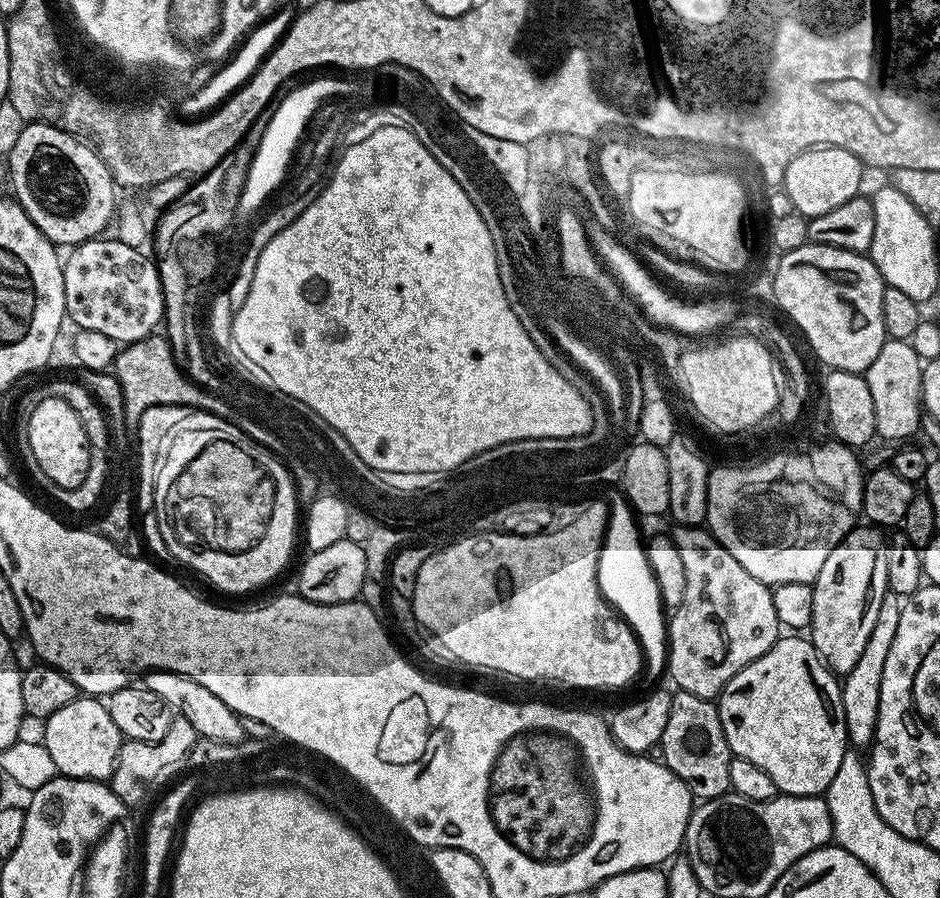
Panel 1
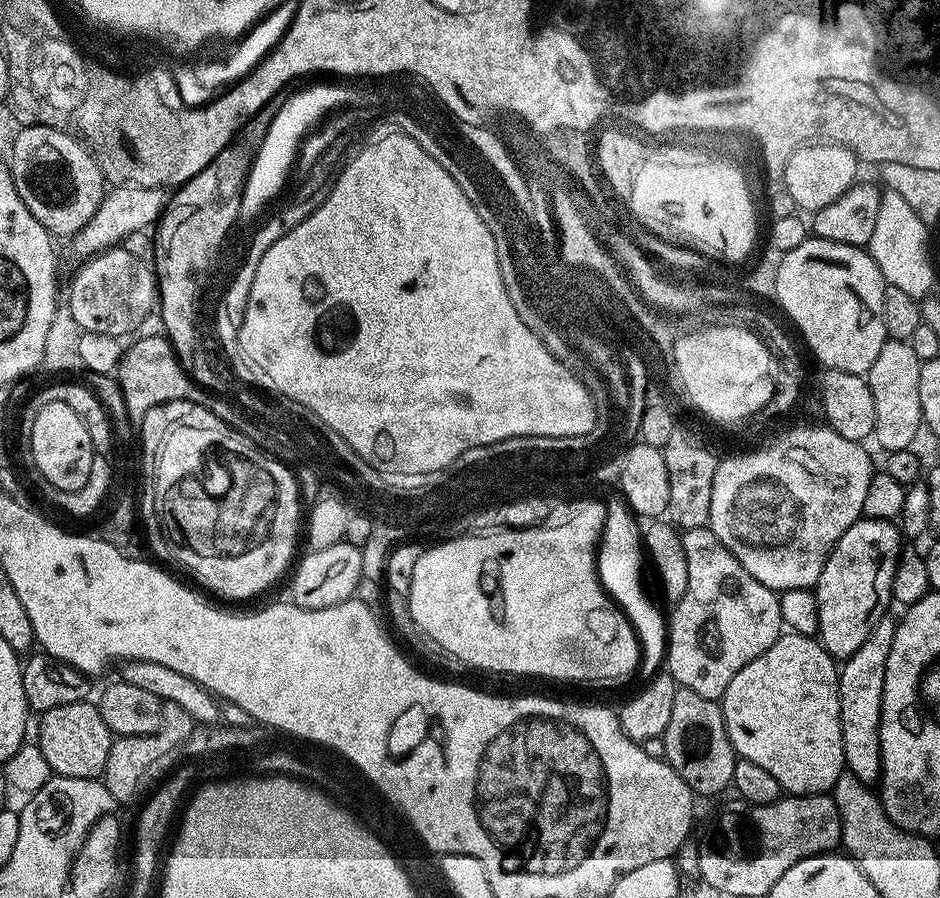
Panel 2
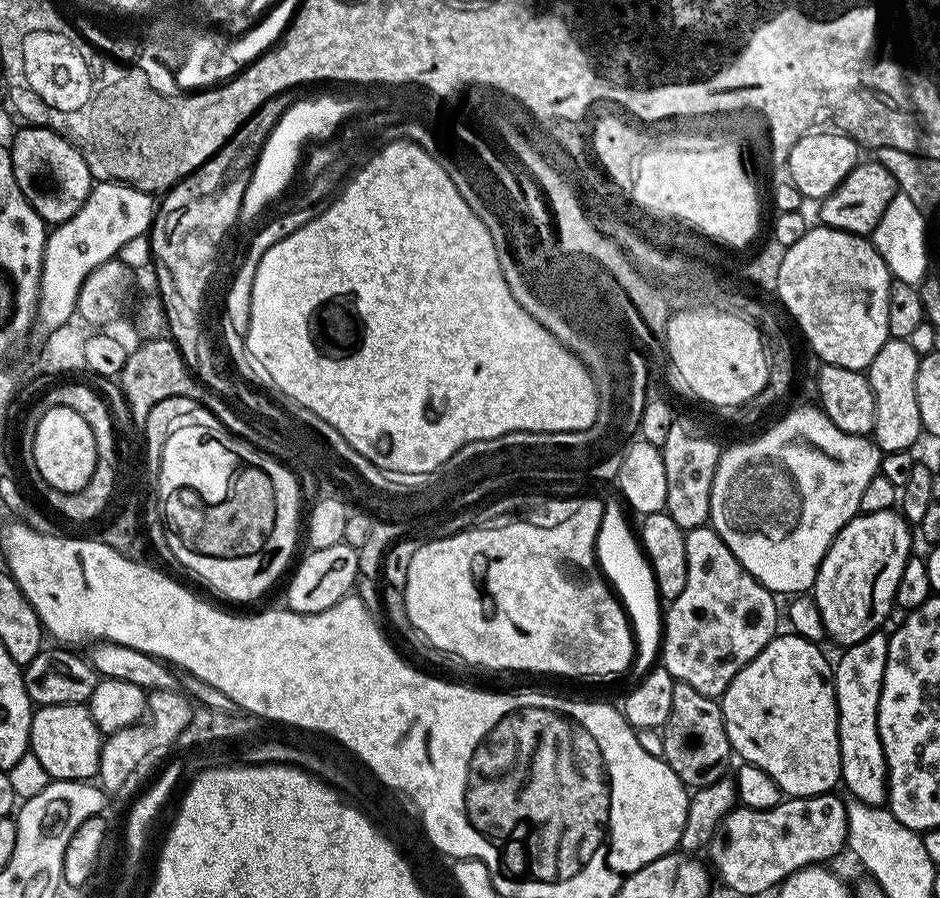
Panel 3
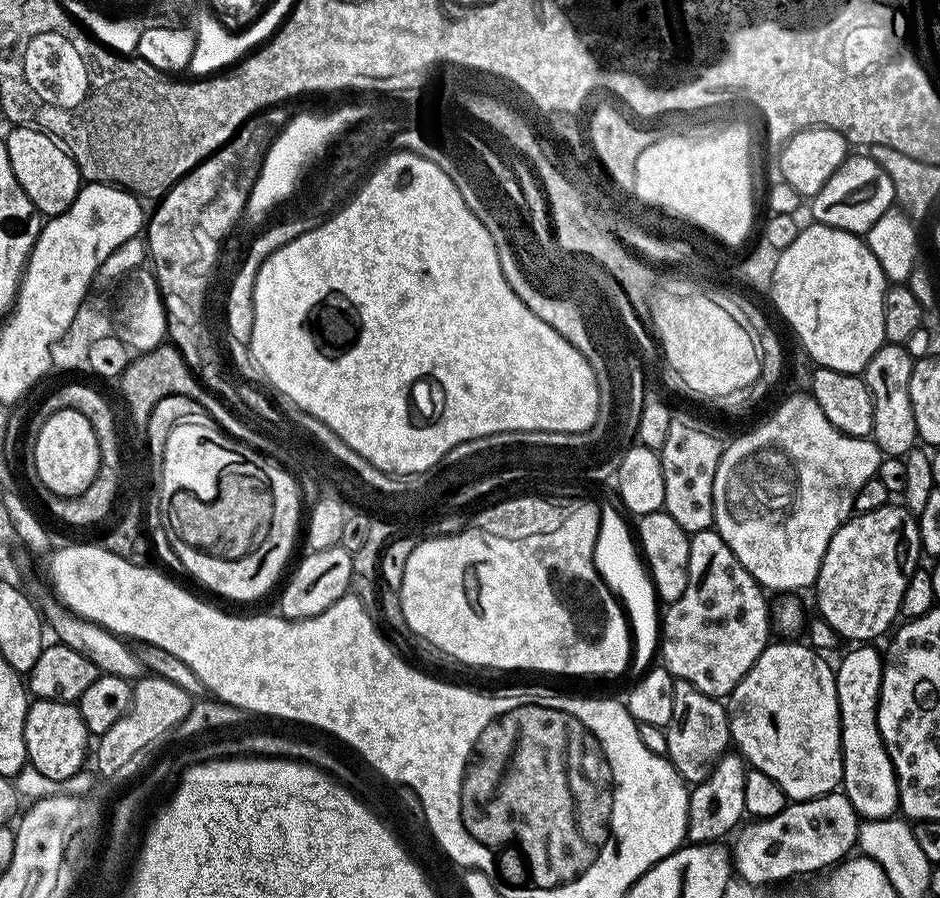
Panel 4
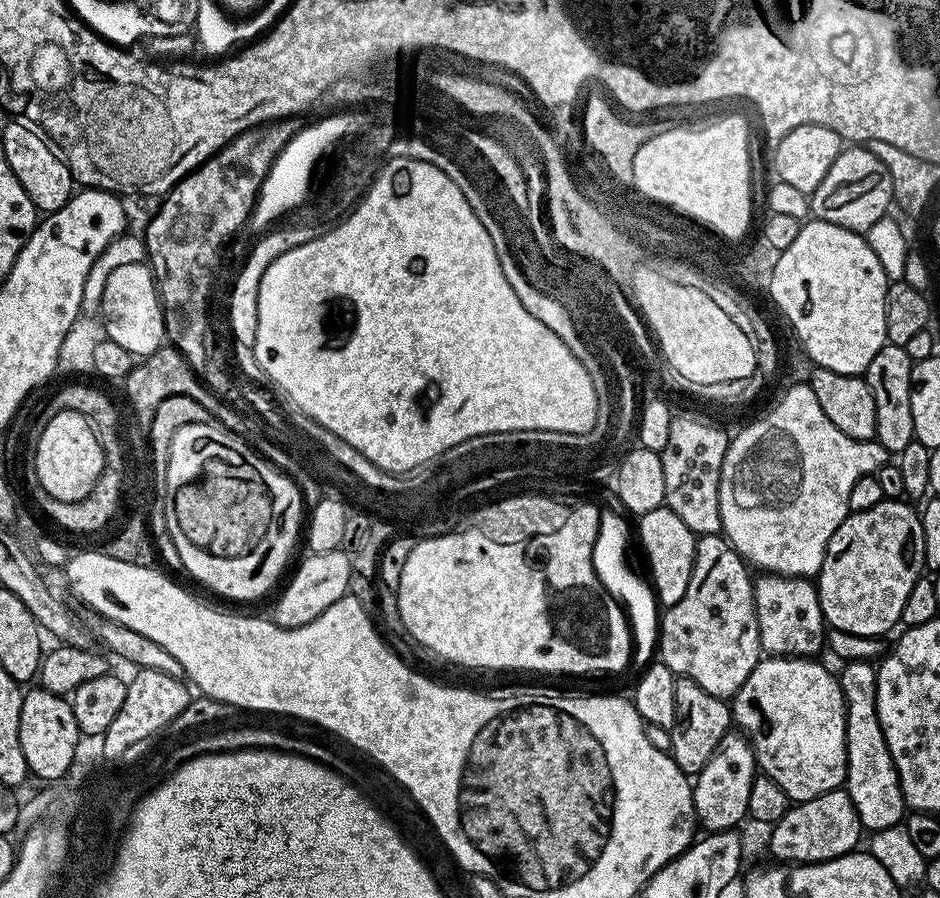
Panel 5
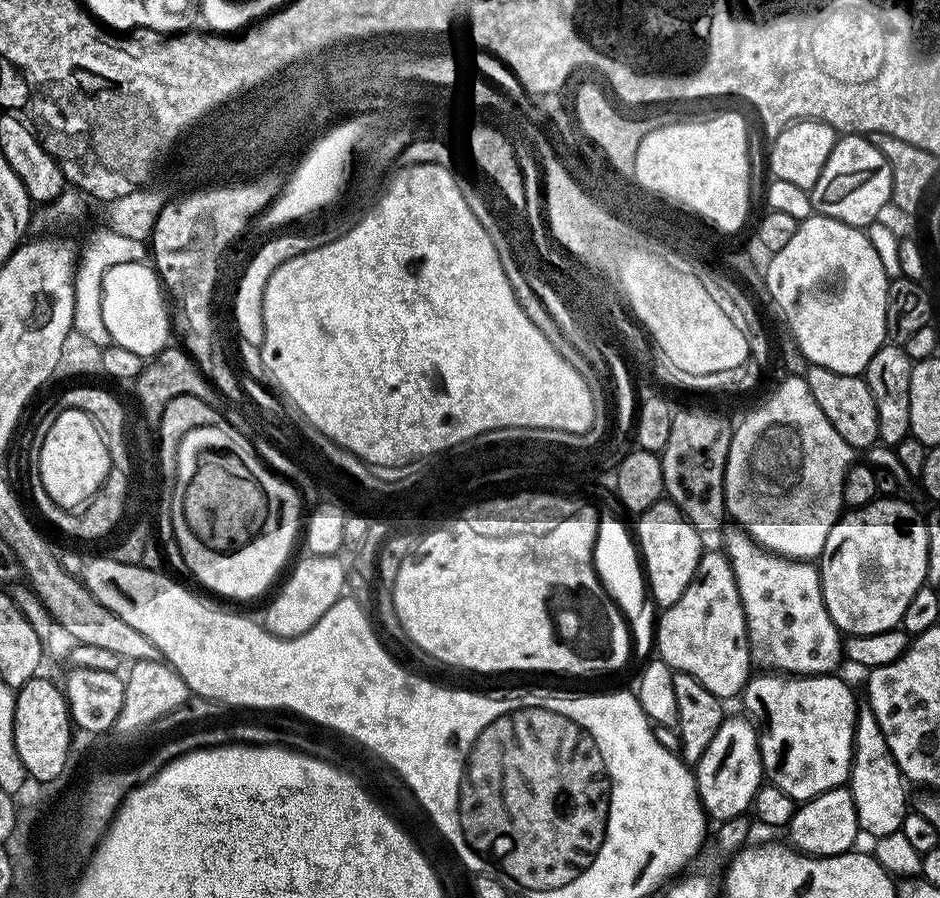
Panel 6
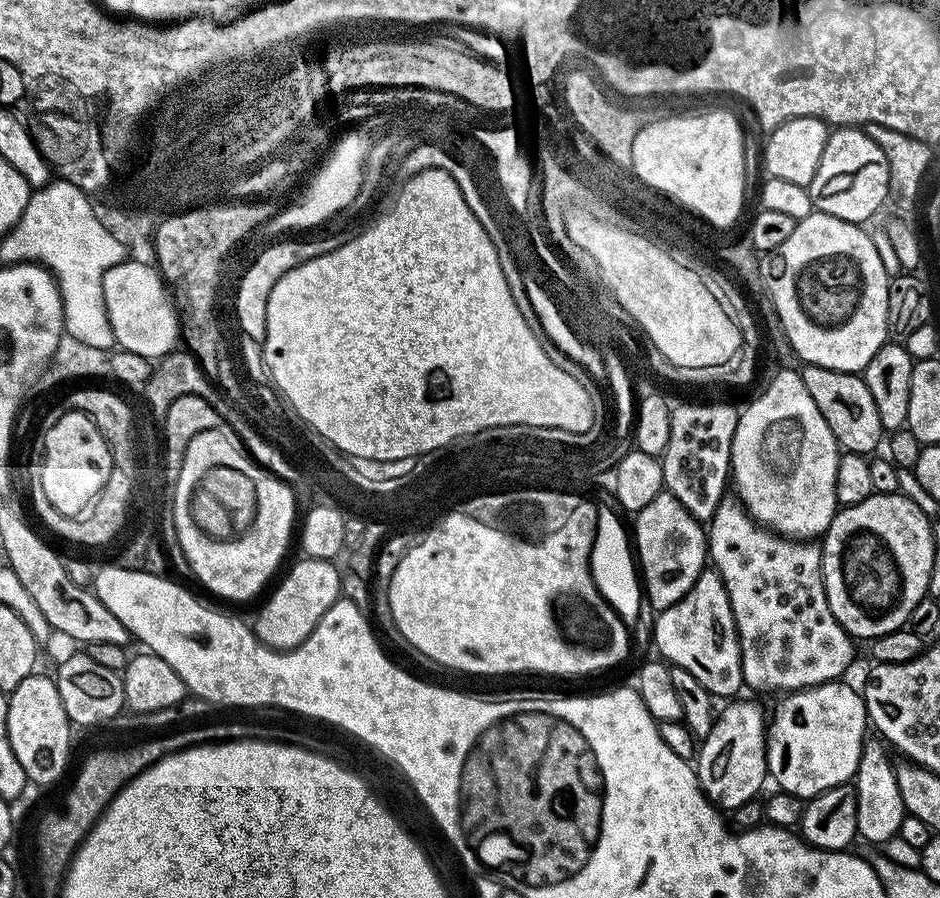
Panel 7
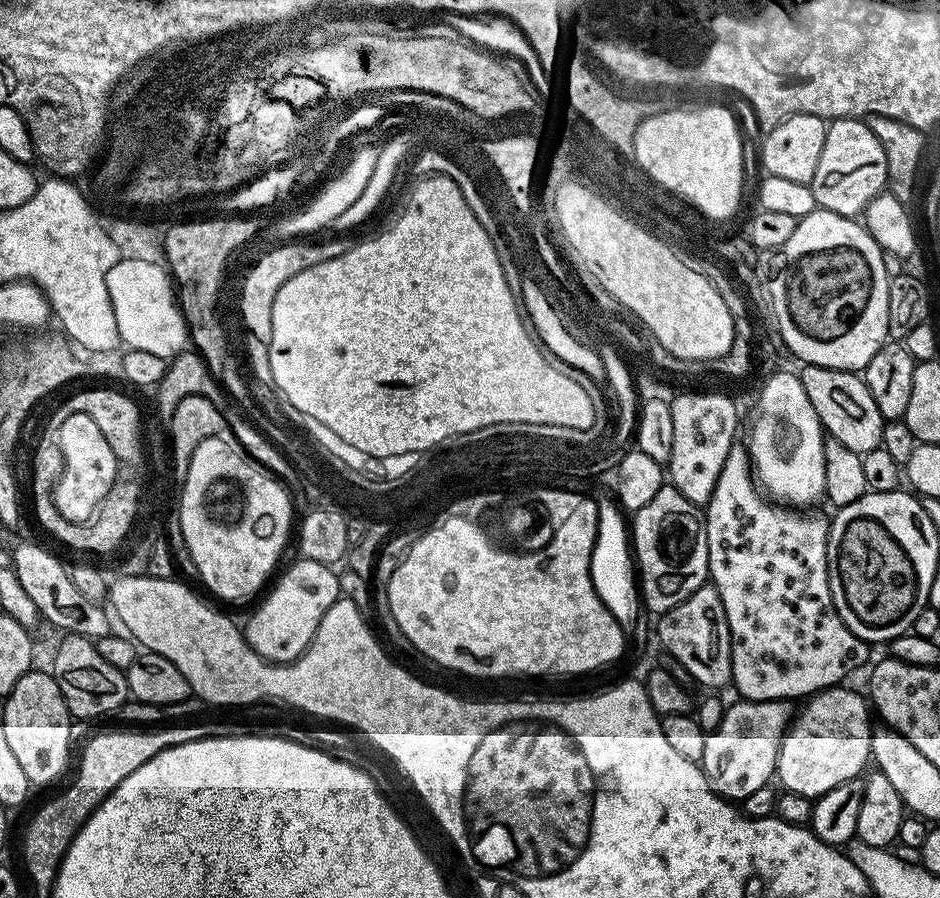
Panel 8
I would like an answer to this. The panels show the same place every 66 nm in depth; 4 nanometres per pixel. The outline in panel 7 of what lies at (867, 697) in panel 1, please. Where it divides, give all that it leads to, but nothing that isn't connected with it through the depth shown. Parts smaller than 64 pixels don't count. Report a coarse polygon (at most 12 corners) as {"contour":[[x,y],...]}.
{"contour":[[864,743],[854,777],[859,839],[882,846],[906,811],[894,761]]}

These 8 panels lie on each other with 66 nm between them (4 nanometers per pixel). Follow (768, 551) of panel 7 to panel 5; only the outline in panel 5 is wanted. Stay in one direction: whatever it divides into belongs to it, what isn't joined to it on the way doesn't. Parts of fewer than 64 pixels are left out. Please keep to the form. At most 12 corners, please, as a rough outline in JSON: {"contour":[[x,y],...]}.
{"contour":[[764,574],[754,584],[761,653],[825,647],[817,585]]}

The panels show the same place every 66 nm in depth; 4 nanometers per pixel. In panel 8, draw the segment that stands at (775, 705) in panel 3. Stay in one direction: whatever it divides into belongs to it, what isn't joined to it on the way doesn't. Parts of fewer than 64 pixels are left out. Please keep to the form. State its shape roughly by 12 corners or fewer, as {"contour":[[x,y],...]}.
{"contour":[[815,693],[776,763],[787,791],[819,798],[869,767],[870,704]]}

